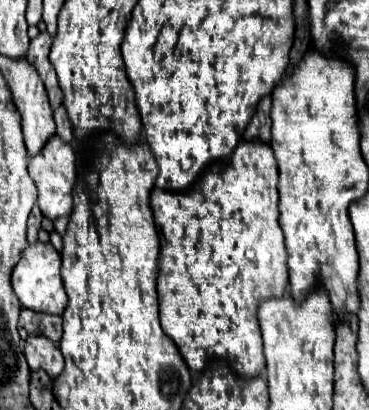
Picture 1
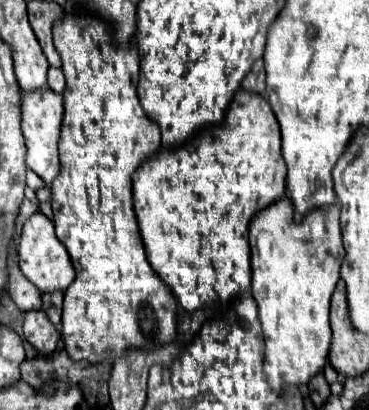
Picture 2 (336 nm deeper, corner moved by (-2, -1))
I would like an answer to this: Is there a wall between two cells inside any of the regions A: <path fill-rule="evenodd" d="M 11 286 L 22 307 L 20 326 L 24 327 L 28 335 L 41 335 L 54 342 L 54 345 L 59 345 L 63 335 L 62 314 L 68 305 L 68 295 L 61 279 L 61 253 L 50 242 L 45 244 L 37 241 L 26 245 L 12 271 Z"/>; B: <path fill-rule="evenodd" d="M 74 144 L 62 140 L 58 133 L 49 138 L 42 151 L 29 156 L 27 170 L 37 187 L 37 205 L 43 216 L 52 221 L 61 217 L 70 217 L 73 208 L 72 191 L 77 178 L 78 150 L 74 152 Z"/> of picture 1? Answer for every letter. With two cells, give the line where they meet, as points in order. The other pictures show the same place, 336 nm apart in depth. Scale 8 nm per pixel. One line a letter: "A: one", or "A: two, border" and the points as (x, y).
A: two, border (22, 308), (28, 307), (35, 311), (61, 315)
B: one

